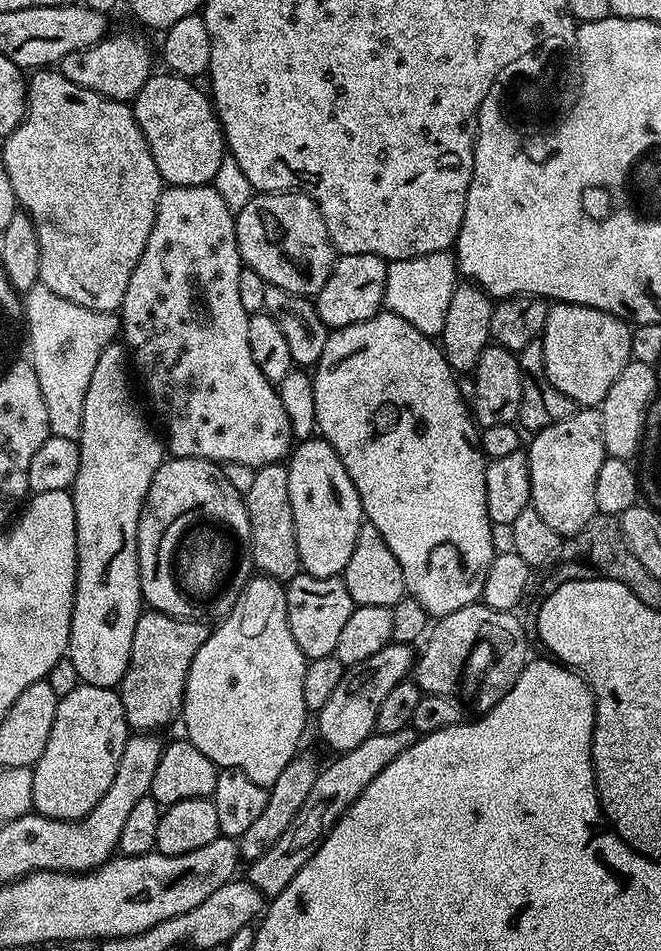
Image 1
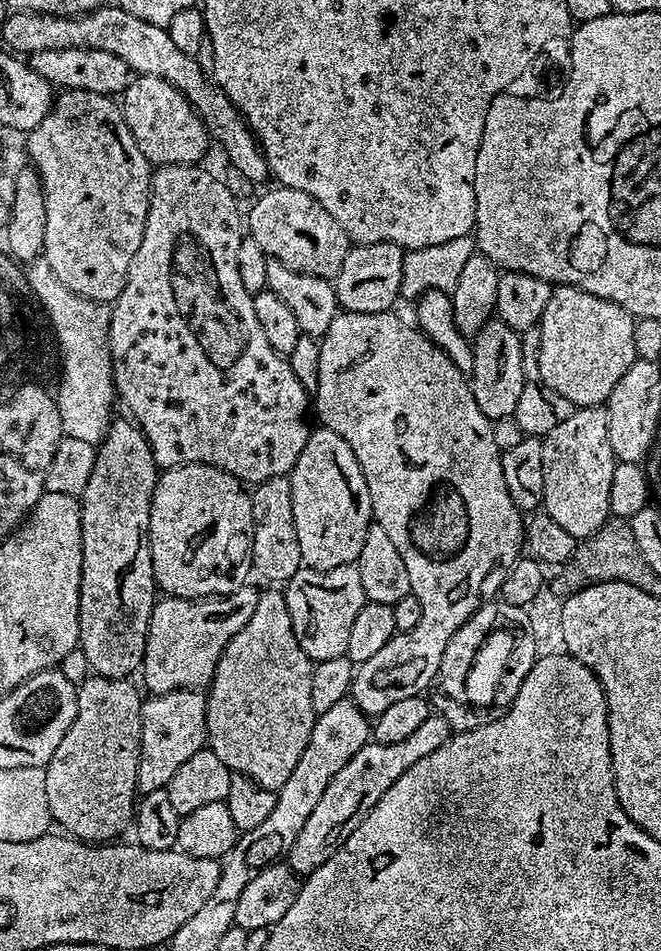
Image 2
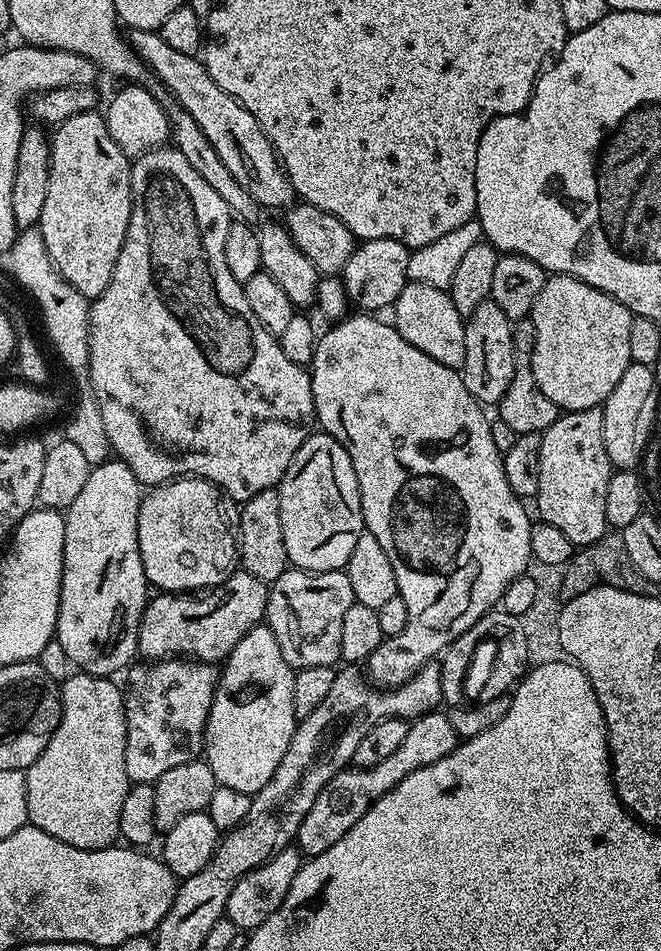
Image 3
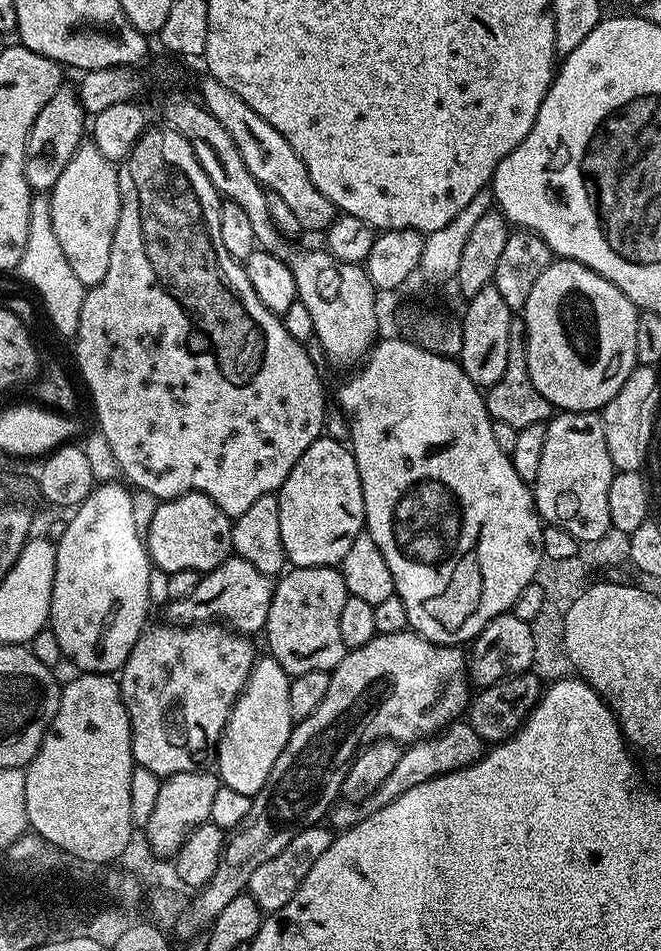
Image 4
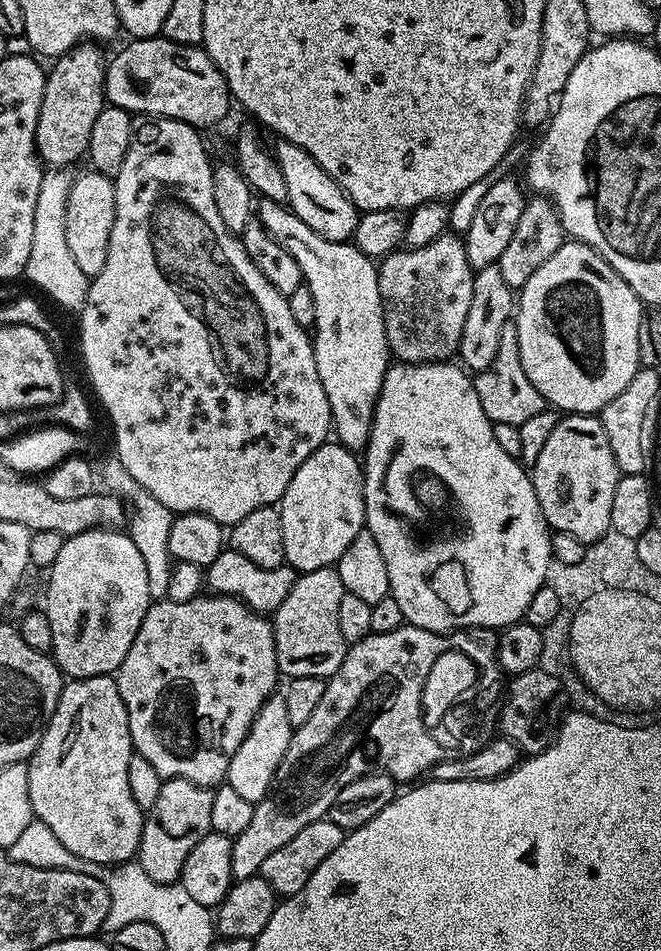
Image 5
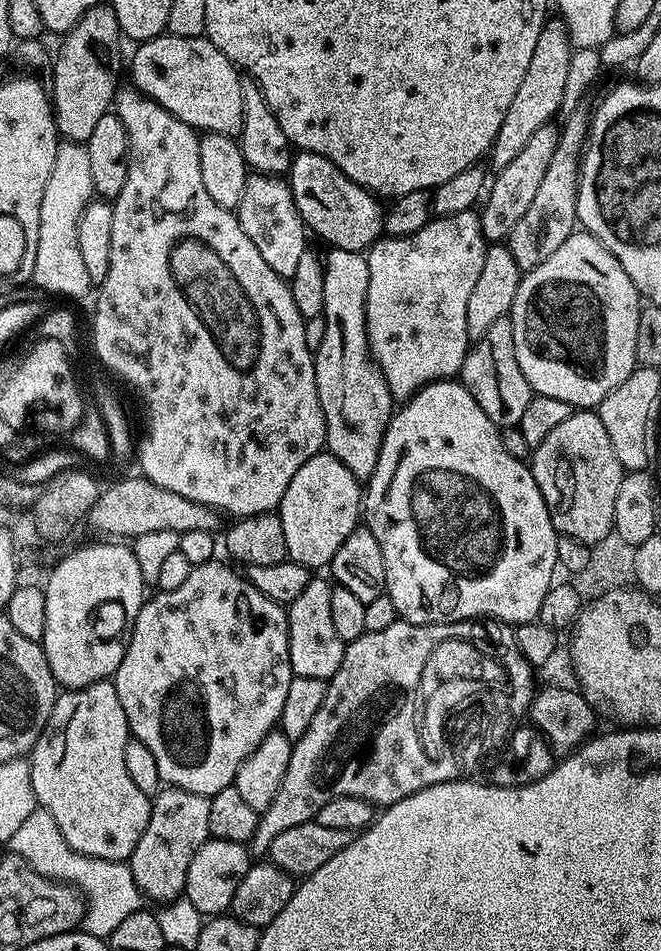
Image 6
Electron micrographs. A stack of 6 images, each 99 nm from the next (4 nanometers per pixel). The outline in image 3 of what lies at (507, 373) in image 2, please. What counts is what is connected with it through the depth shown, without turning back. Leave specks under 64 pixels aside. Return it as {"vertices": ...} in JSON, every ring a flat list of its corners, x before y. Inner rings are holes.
{"vertices":[[491,298,482,302,474,314,470,314,464,321,466,334,466,358,462,375,466,382,466,390,481,406,499,405,510,386,510,378,514,378,516,369,516,355,512,341,513,321,508,319]]}

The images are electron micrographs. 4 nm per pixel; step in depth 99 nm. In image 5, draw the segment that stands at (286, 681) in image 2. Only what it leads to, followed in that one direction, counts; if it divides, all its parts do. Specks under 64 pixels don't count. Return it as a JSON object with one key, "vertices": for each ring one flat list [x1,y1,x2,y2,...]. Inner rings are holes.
{"vertices":[[274,694,264,703,262,710,258,710,250,730,230,758,226,783,234,786,234,791,240,797,246,798,246,802,256,805,262,798,266,798,274,774,290,746,293,731,290,718,286,718,286,702,283,695]]}

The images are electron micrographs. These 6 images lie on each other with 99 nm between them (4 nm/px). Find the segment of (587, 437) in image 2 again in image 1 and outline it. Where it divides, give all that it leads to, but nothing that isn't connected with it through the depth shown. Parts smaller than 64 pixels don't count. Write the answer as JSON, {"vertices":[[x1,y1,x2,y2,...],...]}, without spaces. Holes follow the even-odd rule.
{"vertices":[[584,406,579,410,572,411,576,412,570,413,569,416,562,417,561,420,558,420,558,418,553,419,541,432,535,433,535,435,531,437,532,441,530,441,529,444,528,441,526,444,528,465,530,466,530,494,532,495,530,506,534,510,538,510,539,516,562,538,567,538,574,535,578,530,582,530,582,526,586,526,586,522,590,522,592,517,597,515,596,503,594,502,594,482,598,482,598,470,602,470,602,462,606,458,604,439,602,438,602,418,600,417,599,407]]}

